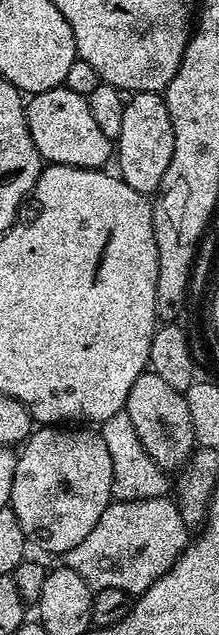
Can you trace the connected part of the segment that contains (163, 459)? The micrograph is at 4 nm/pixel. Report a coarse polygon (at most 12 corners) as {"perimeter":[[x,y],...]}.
{"perimeter":[[146,371],[123,412],[159,468],[194,456],[185,394]]}

